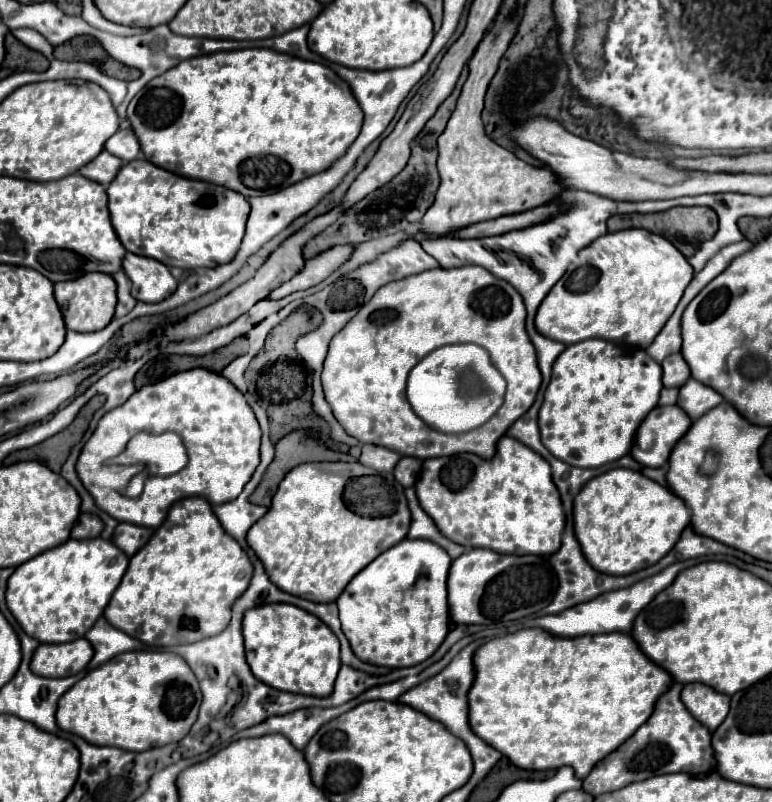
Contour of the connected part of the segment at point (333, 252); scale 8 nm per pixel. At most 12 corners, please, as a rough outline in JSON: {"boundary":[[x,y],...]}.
{"boundary":[[336,245],[308,259],[304,269],[268,299],[318,285],[352,257],[354,245]]}

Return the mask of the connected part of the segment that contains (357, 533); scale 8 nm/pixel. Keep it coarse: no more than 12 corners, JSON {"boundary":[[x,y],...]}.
{"boundary":[[304,463],[246,535],[276,587],[336,601],[400,543],[388,521],[346,507],[354,463]]}

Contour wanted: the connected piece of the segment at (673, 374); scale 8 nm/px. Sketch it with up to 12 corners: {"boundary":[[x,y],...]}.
{"boundary":[[680,353],[662,361],[664,387],[682,387],[690,369]]}

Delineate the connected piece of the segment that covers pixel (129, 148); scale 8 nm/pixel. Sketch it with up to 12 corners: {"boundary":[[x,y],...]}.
{"boundary":[[120,129],[106,151],[132,161],[140,157],[140,143],[132,129]]}

